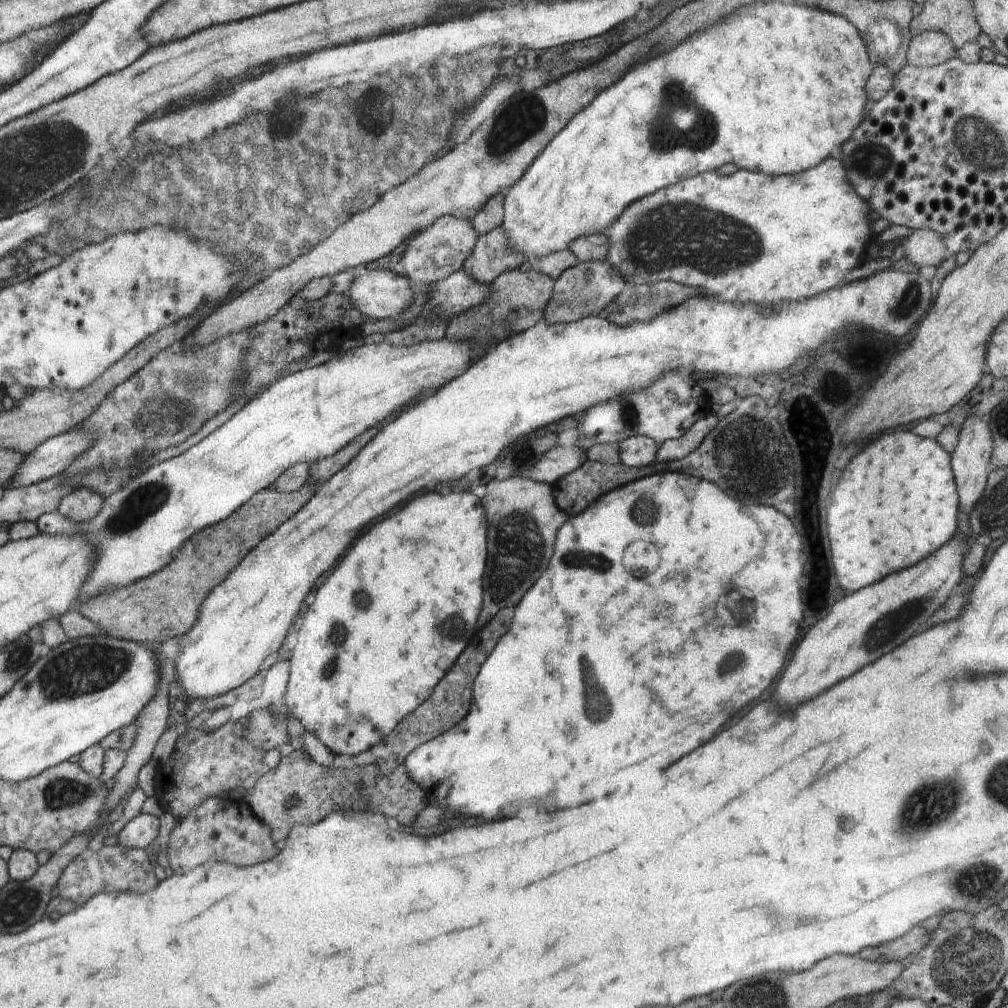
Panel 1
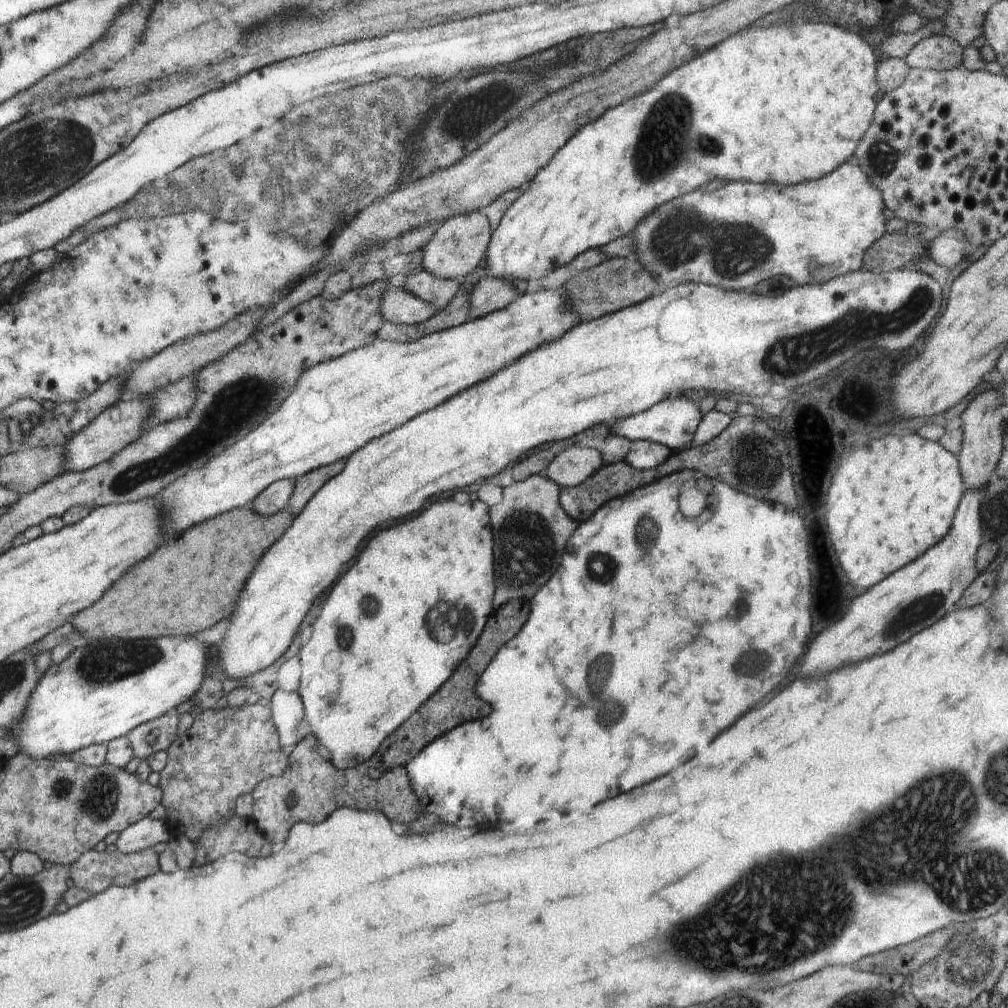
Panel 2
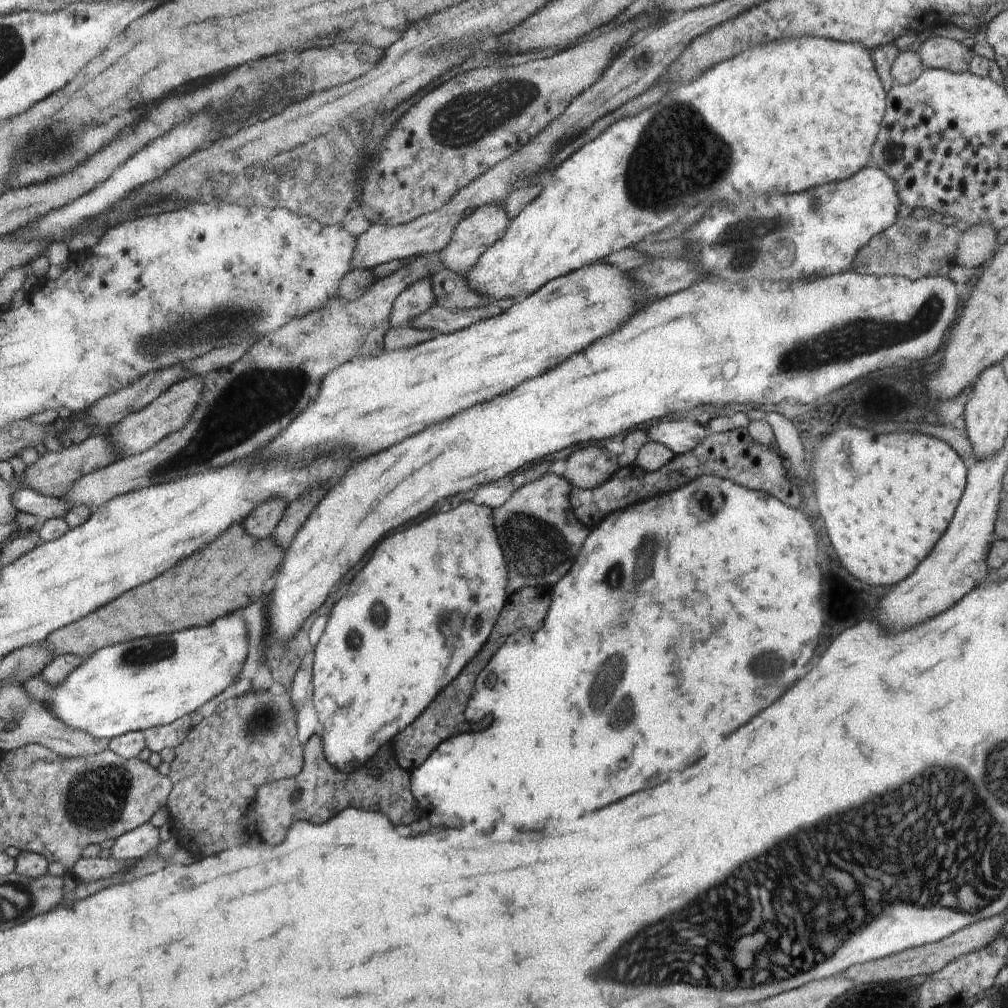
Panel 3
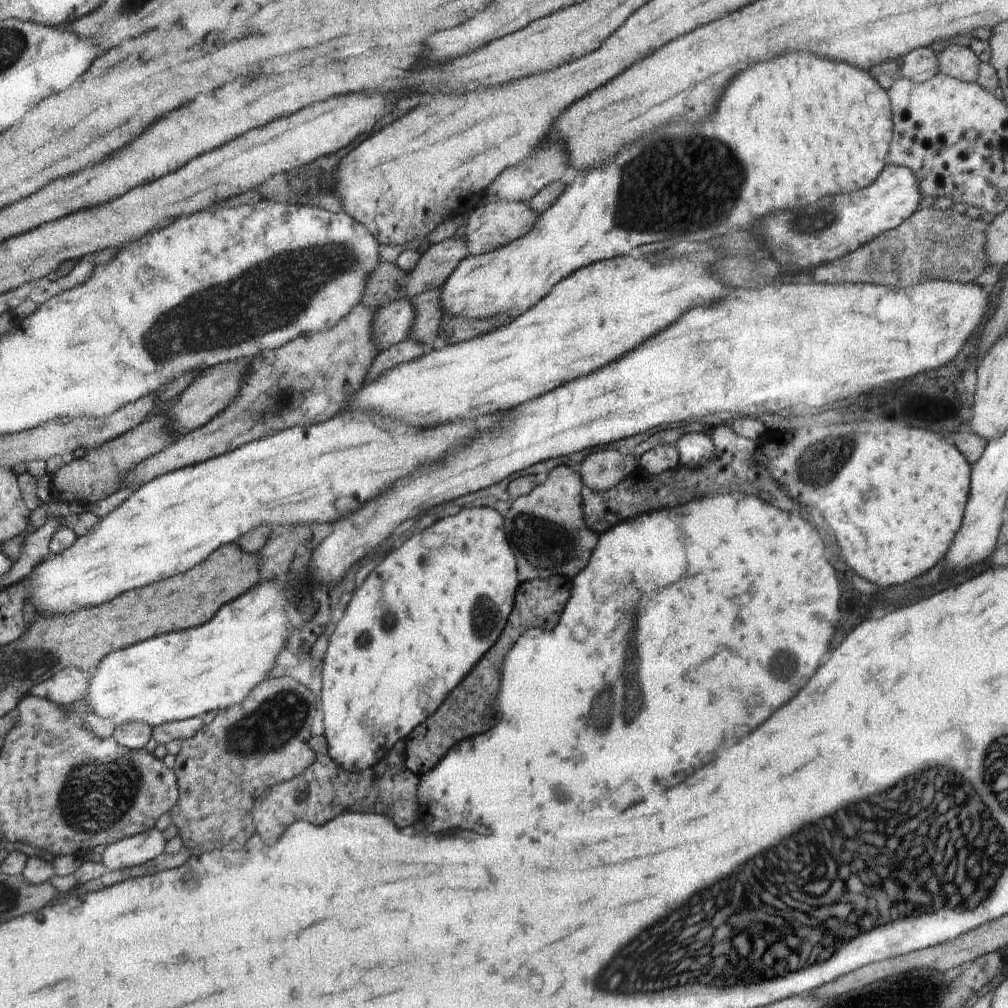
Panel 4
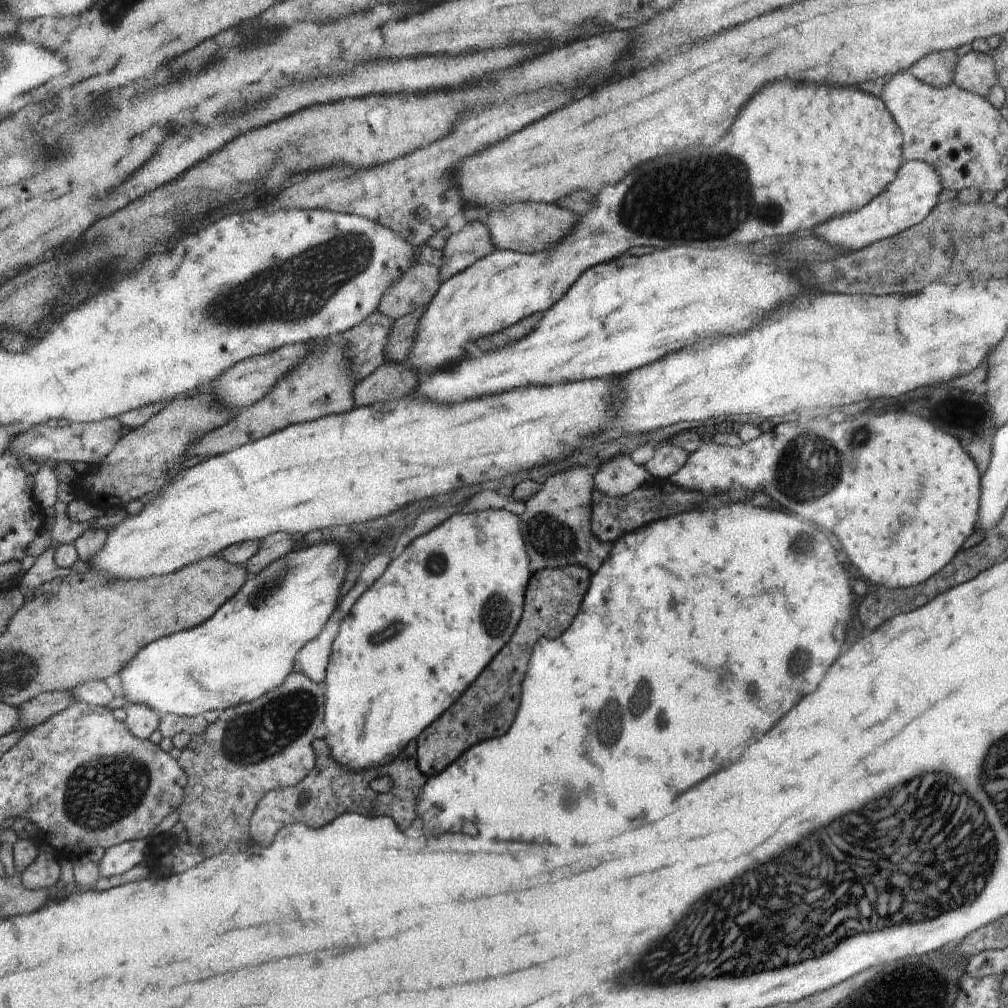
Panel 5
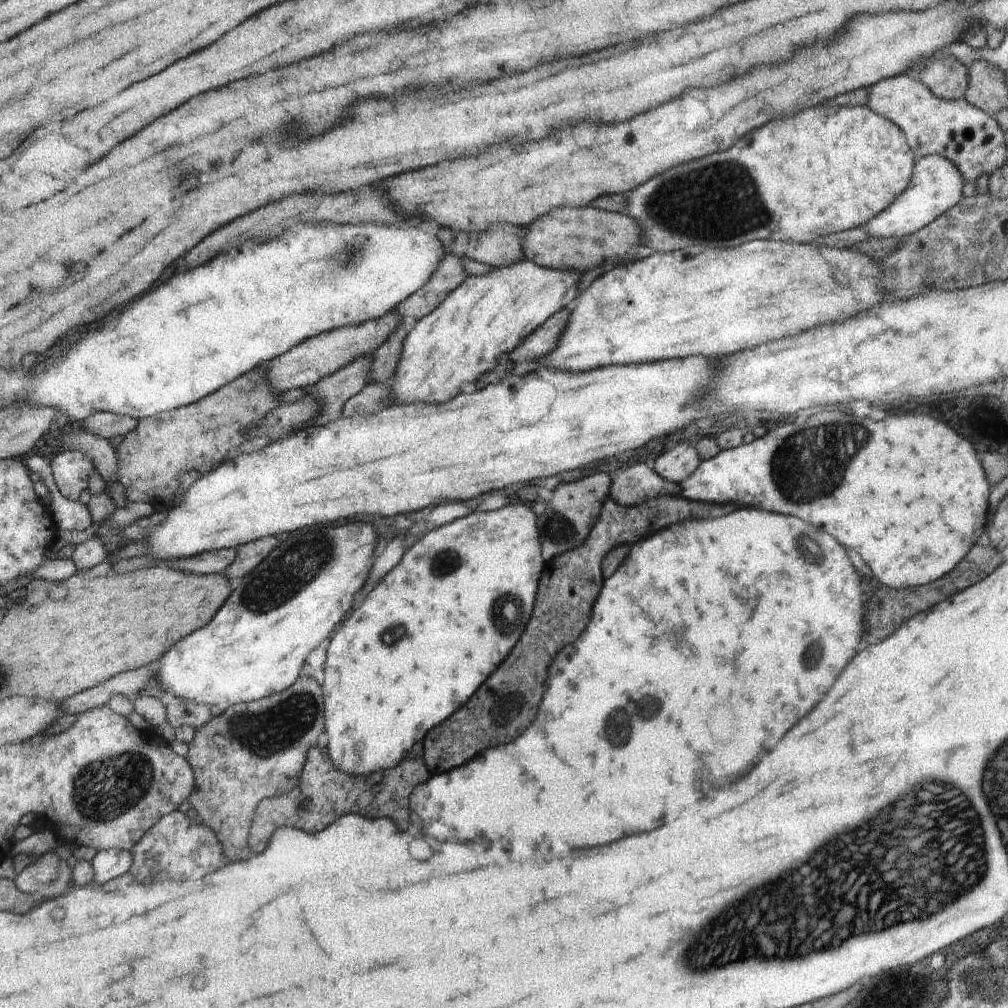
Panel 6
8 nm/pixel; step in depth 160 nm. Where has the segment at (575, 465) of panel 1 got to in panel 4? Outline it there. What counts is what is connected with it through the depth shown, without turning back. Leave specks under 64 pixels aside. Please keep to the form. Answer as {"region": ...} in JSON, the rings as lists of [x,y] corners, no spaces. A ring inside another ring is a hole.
{"region":[[[598,450],[583,459],[579,474],[584,486],[595,491],[607,491],[616,487],[638,467],[635,458],[625,451]]]}

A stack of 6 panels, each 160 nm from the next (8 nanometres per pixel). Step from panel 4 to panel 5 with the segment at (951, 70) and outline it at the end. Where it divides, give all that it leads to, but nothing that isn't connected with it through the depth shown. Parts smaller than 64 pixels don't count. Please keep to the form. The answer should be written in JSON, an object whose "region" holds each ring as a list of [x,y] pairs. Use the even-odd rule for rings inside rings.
{"region":[[[971,51],[960,56],[955,68],[953,82],[958,88],[986,98],[997,84],[997,70],[991,53]]]}

